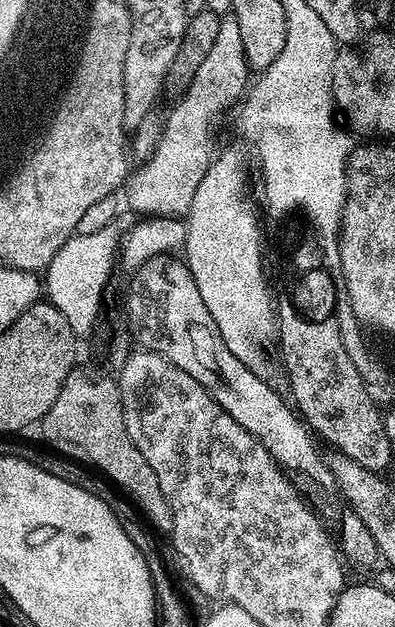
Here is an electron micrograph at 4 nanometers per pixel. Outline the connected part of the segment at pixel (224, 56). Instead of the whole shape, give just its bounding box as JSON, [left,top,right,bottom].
[124,16,250,218]

